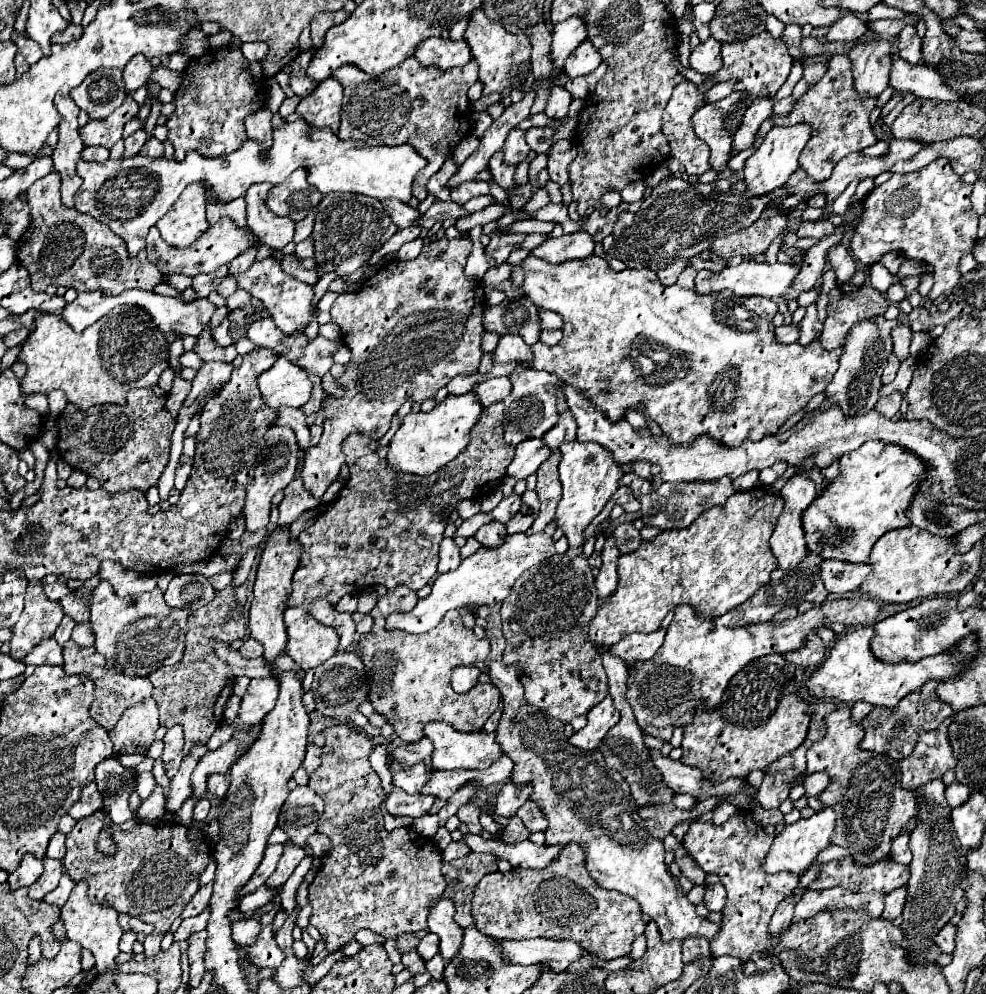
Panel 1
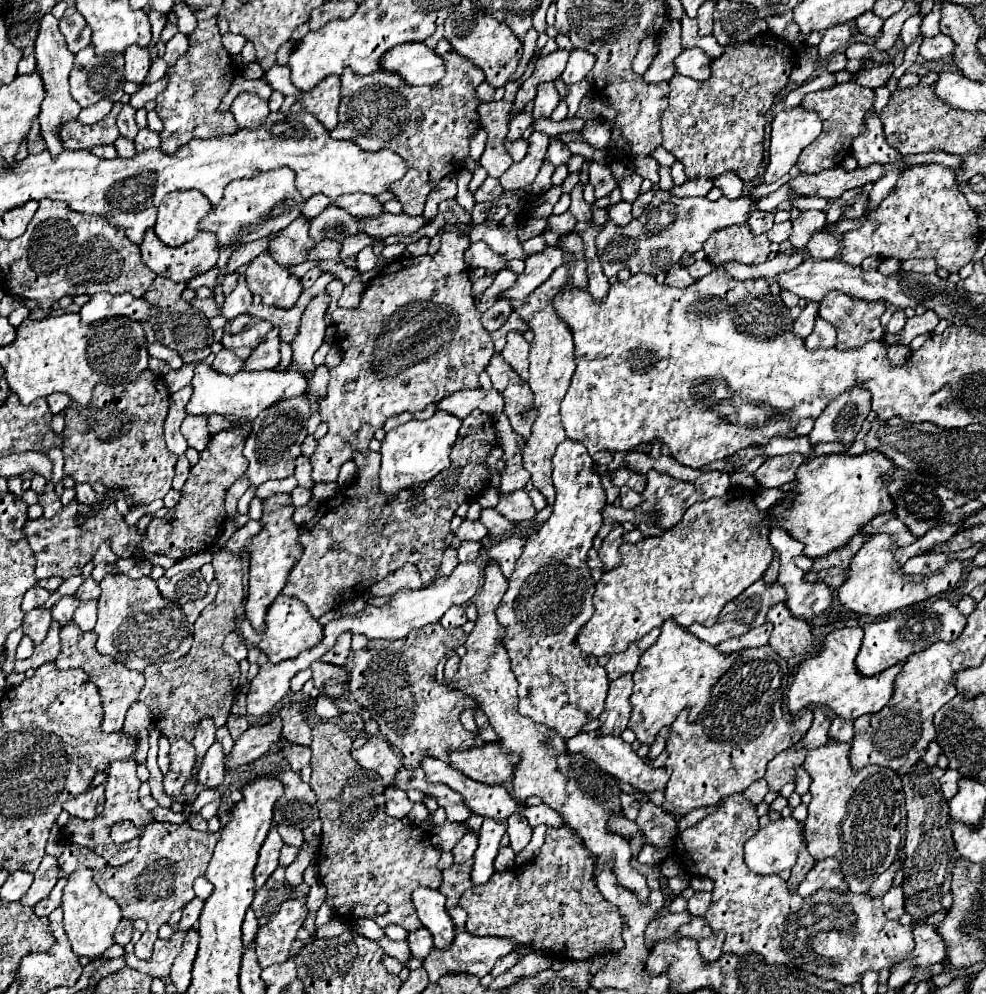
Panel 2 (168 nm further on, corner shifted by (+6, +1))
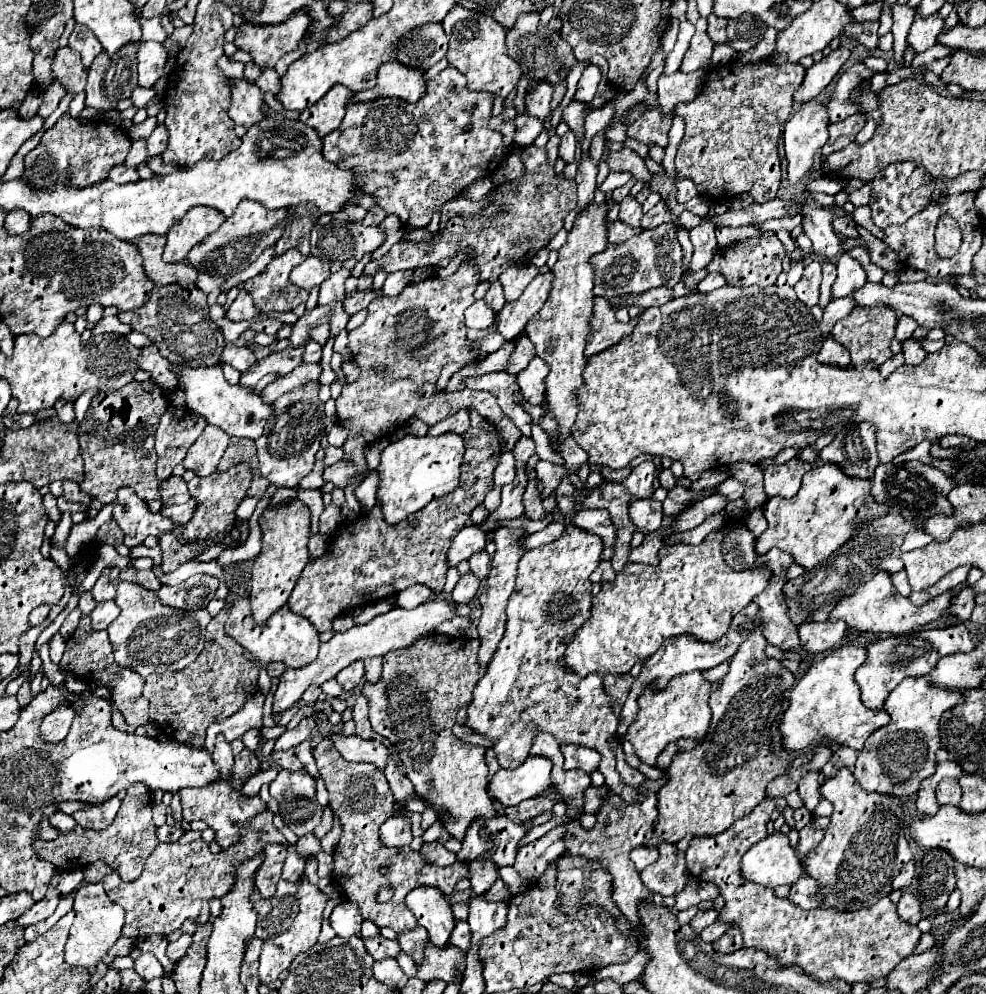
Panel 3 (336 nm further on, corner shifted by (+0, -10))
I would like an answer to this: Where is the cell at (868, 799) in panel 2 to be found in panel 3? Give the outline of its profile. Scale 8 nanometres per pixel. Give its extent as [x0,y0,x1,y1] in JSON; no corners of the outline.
[805,767,913,911]

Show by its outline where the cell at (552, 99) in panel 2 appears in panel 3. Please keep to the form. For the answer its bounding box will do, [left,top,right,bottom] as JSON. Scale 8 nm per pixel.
[525,81,553,121]

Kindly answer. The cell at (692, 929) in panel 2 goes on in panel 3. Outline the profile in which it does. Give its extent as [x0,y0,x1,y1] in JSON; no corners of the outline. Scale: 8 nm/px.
[699,921,727,943]

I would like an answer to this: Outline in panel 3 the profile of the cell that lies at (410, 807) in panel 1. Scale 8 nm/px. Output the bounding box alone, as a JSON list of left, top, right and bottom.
[381,811,413,847]

